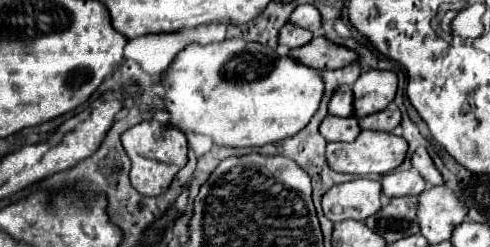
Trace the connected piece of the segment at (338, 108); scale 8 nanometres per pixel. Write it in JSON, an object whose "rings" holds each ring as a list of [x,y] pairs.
{"rings":[[[341,85],[333,91],[333,97],[329,101],[329,113],[337,117],[353,117],[353,93],[351,87]]]}

